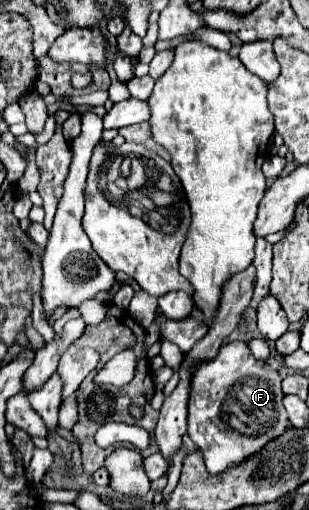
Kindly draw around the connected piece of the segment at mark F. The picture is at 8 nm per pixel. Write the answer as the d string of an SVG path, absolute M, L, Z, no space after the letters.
M227 342L211 362L191 368L191 394L187 402L187 434L205 458L209 474L221 474L255 456L267 442L289 428L283 410L281 376L269 364L255 360L245 342Z

